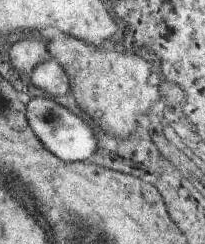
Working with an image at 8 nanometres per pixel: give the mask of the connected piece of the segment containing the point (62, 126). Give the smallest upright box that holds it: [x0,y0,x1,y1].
[26,95,97,162]

